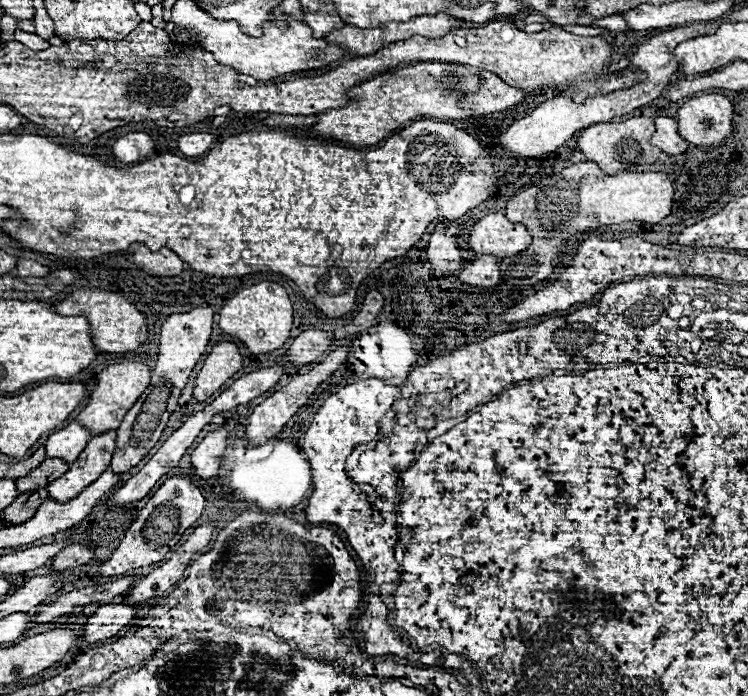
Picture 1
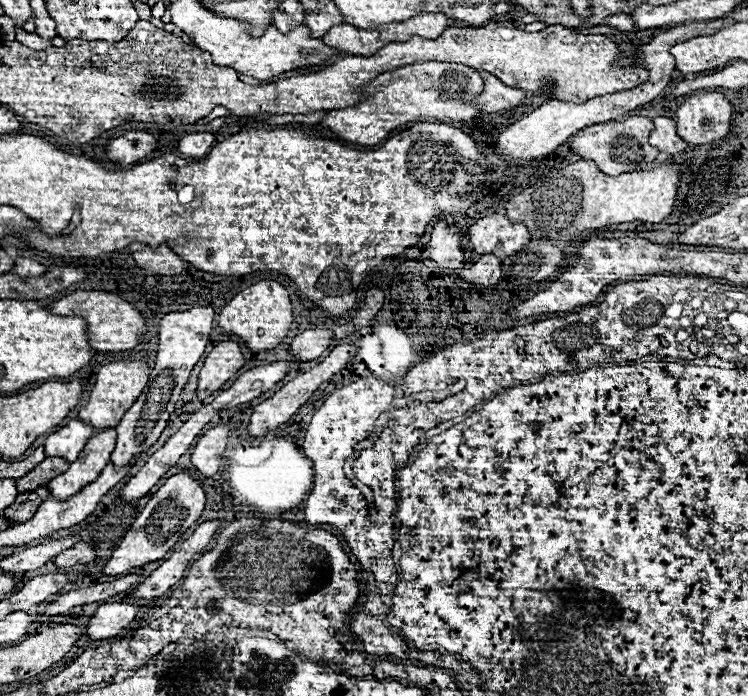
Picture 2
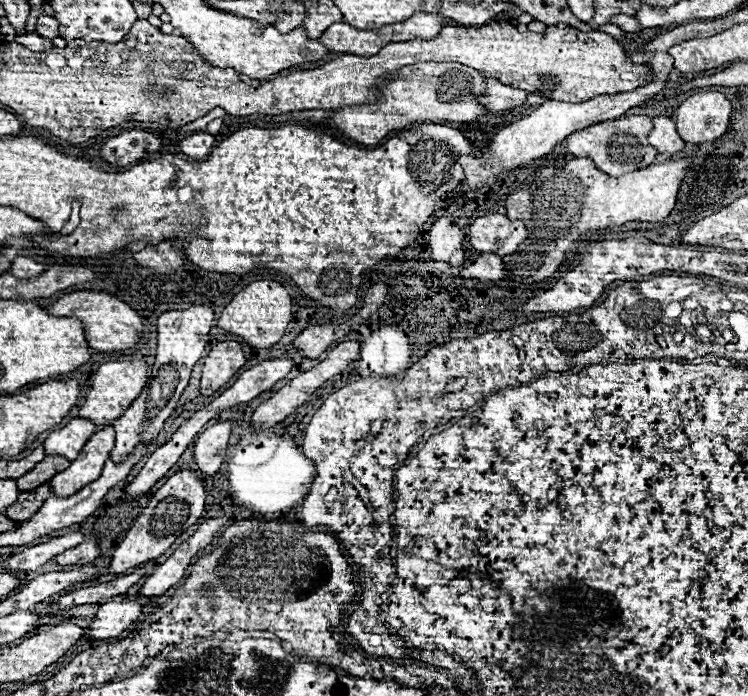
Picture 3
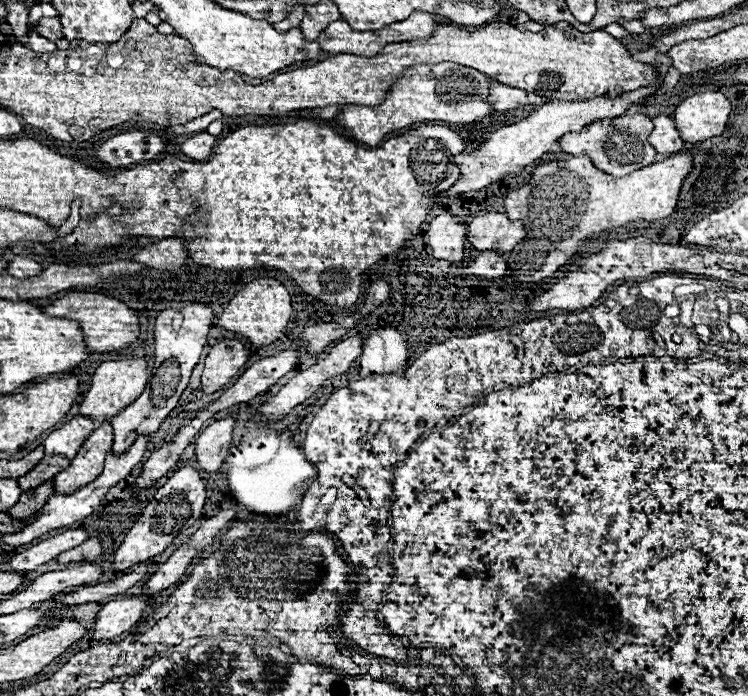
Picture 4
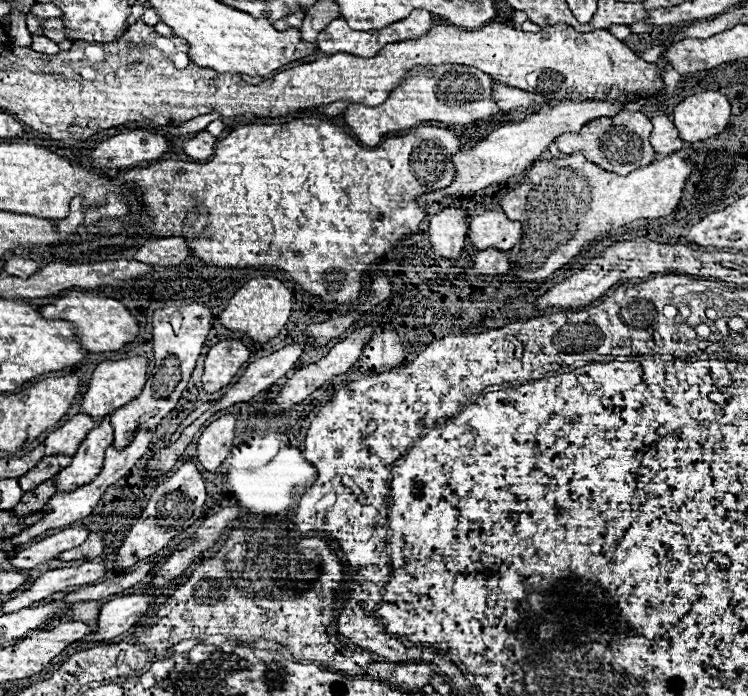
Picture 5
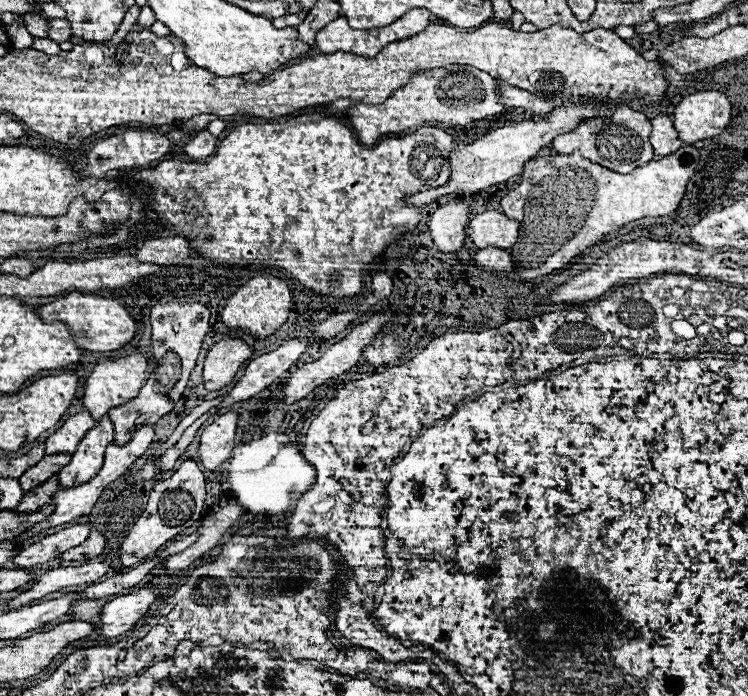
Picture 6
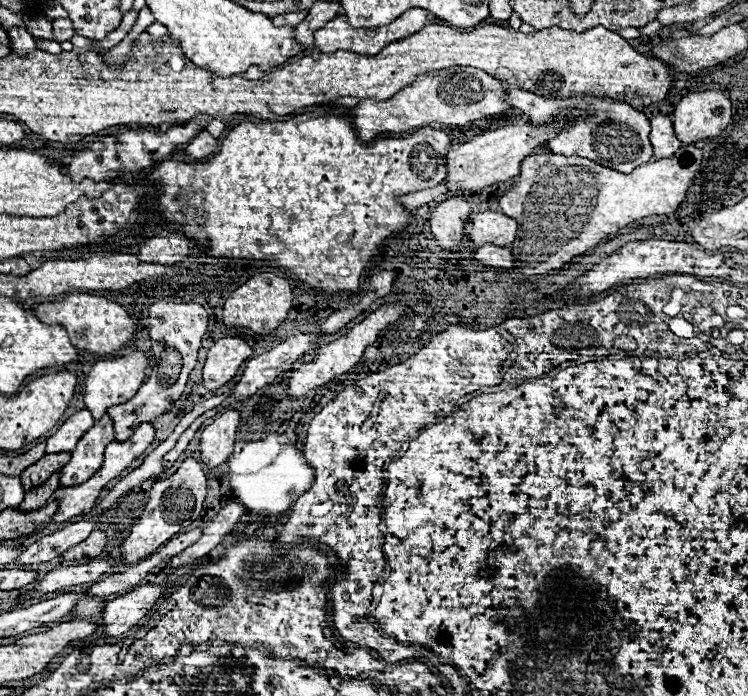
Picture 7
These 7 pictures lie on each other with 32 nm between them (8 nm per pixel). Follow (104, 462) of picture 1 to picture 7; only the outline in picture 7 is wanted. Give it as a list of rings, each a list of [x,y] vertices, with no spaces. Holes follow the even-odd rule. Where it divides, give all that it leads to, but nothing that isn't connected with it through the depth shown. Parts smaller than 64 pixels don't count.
[[[104,414],[76,444],[70,462],[60,470],[62,486],[78,486],[86,482],[104,460],[104,448],[114,440],[114,426],[108,414]]]

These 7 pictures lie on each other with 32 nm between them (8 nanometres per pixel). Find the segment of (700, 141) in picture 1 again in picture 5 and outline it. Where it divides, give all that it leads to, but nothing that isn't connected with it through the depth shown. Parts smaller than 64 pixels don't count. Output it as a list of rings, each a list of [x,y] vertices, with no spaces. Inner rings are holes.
[[[700,92],[684,98],[674,108],[674,126],[684,142],[698,142],[724,130],[731,116],[731,104],[720,92]]]

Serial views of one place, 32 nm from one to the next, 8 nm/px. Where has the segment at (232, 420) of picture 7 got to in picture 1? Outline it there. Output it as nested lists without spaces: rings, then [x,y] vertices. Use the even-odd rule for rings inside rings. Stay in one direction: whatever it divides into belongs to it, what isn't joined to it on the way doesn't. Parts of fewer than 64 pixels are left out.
[[[222,426],[218,430],[208,432],[198,446],[192,452],[192,466],[196,468],[196,474],[204,480],[212,478],[218,468],[220,468],[220,460],[222,454],[226,450],[226,438],[228,438],[228,430]]]

